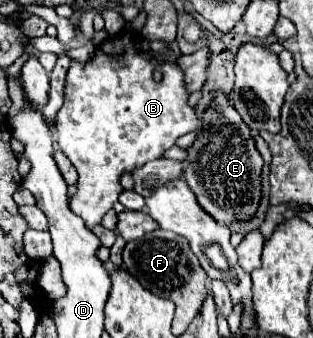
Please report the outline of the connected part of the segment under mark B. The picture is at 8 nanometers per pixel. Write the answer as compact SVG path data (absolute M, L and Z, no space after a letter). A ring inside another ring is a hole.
M122 30L122 34L114 42L104 42L88 62L72 62L68 70L66 100L56 116L56 144L70 158L80 176L76 184L78 190L68 200L70 210L78 214L92 230L96 224L100 224L102 216L112 208L112 204L124 190L120 186L120 176L124 172L132 172L134 168L150 160L162 158L164 150L172 148L178 136L198 130L200 118L188 106L188 92L184 86L182 70L176 64L152 62L136 48L136 34L130 30ZM156 68L160 68L162 72L160 80L154 78Z

